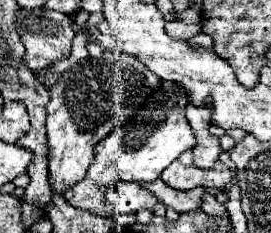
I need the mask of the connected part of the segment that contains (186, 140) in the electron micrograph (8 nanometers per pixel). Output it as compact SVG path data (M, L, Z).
M169 81L161 83L161 89L155 89L149 99L145 99L145 105L141 107L141 121L135 121L133 125L125 125L121 129L113 129L103 141L97 143L95 159L91 167L87 169L87 177L71 187L63 197L79 209L91 211L101 217L110 217L112 207L103 197L101 185L111 185L115 181L155 181L163 169L173 163L183 151L193 149L195 135L191 131L191 125L187 123L185 109L187 109L189 97L177 89L177 85L169 85Z

